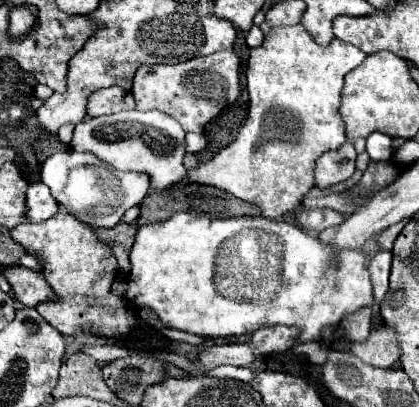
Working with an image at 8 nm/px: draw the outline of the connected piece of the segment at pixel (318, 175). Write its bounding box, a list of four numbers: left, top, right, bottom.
[315,140,355,188]

